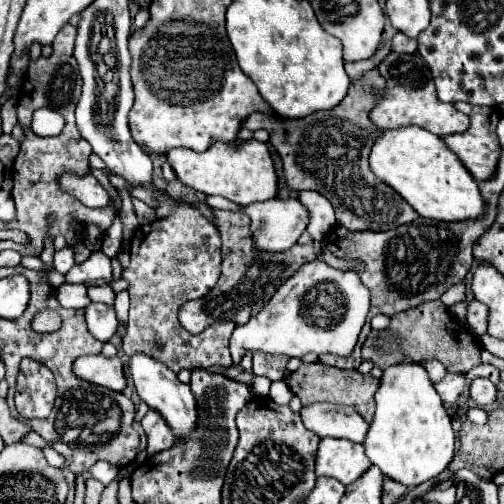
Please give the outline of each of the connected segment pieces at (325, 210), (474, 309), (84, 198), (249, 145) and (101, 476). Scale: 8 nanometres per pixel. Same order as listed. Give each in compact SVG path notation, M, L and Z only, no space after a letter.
M301 191L299 201L311 213L311 223L307 227L309 235L315 241L323 241L335 227L335 213L333 213L331 201L325 195L319 195L317 191Z
M467 301L467 323L477 335L487 333L487 307L479 301Z
M67 173L59 179L59 183L65 191L75 195L83 205L87 205L91 209L103 209L103 207L109 207L109 203L111 203L107 191L99 185L99 181L91 173L87 173L85 177Z
M247 141L241 147L231 147L231 143L213 143L209 151L197 153L191 149L171 149L167 153L177 179L183 185L193 187L205 195L221 195L237 205L251 205L255 201L267 201L277 197L277 173L269 149L261 141Z
M97 461L95 465L91 465L91 467L87 469L87 473L89 473L91 477L99 479L101 483L111 483L113 479L117 479L117 473L119 473L119 469L117 469L115 465L107 463L107 461Z

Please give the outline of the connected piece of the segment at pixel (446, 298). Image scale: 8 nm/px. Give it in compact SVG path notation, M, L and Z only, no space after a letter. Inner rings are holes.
M459 281L457 285L453 285L453 287L441 297L441 301L443 301L447 307L451 307L451 305L457 303L457 301L465 301L465 281Z

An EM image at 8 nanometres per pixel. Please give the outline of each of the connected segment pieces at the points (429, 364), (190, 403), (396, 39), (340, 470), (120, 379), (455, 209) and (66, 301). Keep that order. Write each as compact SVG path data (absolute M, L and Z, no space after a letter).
M427 359L427 361L419 361L419 365L423 365L427 371L429 371L429 379L431 381L441 381L443 375L447 373L443 363L437 361L437 359Z
M137 353L131 357L131 375L133 375L135 389L141 397L141 401L147 403L149 409L157 411L167 421L175 439L177 441L189 439L191 431L195 431L195 427L197 427L197 403L195 403L195 395L193 395L191 387L181 383L177 379L177 375L171 369L167 369L163 363L155 361L143 353Z
M395 33L393 39L391 39L391 51L395 51L395 53L415 53L417 41L405 37L403 33Z
M333 437L321 439L315 461L317 475L333 477L349 485L355 479L359 479L369 467L371 461L367 459L363 445L351 443L347 439L333 439Z
M85 355L75 361L75 375L89 383L123 391L127 385L123 363L119 357L103 357L103 355Z
M421 127L385 131L373 145L371 171L391 185L421 217L437 221L477 221L485 215L485 199L477 181L445 141Z
M63 283L57 289L57 299L59 299L61 307L67 307L67 309L79 309L79 307L87 307L87 303L91 303L85 283Z

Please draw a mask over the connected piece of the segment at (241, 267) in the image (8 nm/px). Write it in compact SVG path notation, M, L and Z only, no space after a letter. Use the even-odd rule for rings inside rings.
M213 211L215 225L219 229L219 235L223 239L221 255L223 255L223 269L221 277L217 281L217 287L209 291L205 297L187 301L179 309L179 321L181 325L191 333L199 335L203 329L217 321L235 321L237 325L247 323L247 317L251 315L251 305L271 297L275 293L275 287L285 283L303 263L313 261L313 245L293 245L287 251L271 253L271 251L259 251L255 249L255 241L251 235L251 219L249 215L241 211Z

